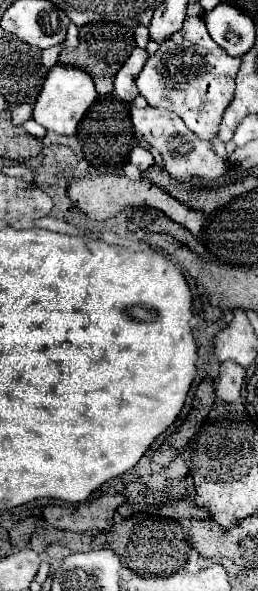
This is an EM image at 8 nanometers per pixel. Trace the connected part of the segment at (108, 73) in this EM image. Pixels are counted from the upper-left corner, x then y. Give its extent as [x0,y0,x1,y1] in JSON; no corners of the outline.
[59,23,135,95]

